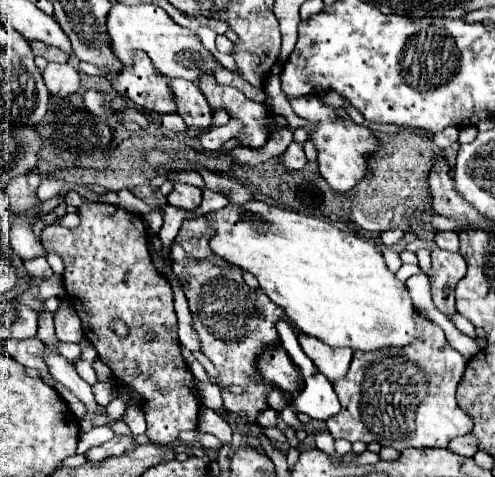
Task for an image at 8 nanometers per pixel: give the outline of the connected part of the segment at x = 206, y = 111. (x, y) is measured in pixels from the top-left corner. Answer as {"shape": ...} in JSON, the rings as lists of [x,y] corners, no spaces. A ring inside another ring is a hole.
{"shape":[[[171,80],[169,86],[173,88],[177,96],[177,108],[179,116],[185,120],[189,128],[199,128],[201,132],[207,132],[213,128],[213,110],[207,104],[205,96],[199,92],[199,88],[189,80]]]}

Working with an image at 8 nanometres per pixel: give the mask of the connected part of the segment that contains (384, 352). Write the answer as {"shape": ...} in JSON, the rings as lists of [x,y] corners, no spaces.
{"shape":[[[417,318],[417,338],[413,344],[401,348],[381,348],[373,352],[357,350],[349,372],[339,378],[333,388],[338,396],[341,410],[327,420],[327,430],[335,438],[345,438],[349,442],[361,440],[365,444],[377,442],[381,446],[391,446],[395,450],[405,448],[447,448],[455,436],[469,434],[473,430],[473,418],[459,408],[455,400],[455,390],[463,378],[467,360],[449,346],[443,330],[431,320]]]}

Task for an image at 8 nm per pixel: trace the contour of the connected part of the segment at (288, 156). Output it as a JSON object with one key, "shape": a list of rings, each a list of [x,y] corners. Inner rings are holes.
{"shape":[[[297,142],[289,144],[289,148],[283,152],[281,156],[281,164],[289,170],[301,170],[305,164],[307,164],[307,158],[305,158],[305,152],[303,152],[303,146],[299,146]]]}

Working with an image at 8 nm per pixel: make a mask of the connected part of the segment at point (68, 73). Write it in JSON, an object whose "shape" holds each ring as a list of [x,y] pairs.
{"shape":[[[47,64],[43,78],[55,96],[71,96],[79,90],[79,72],[71,64]]]}

